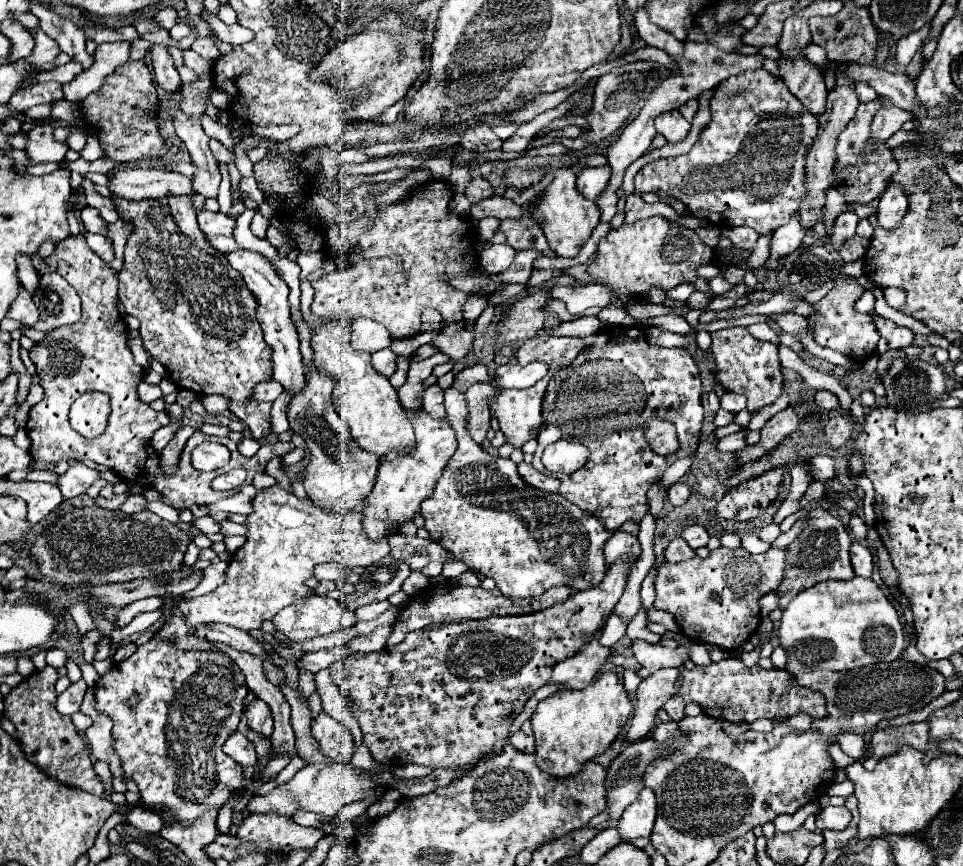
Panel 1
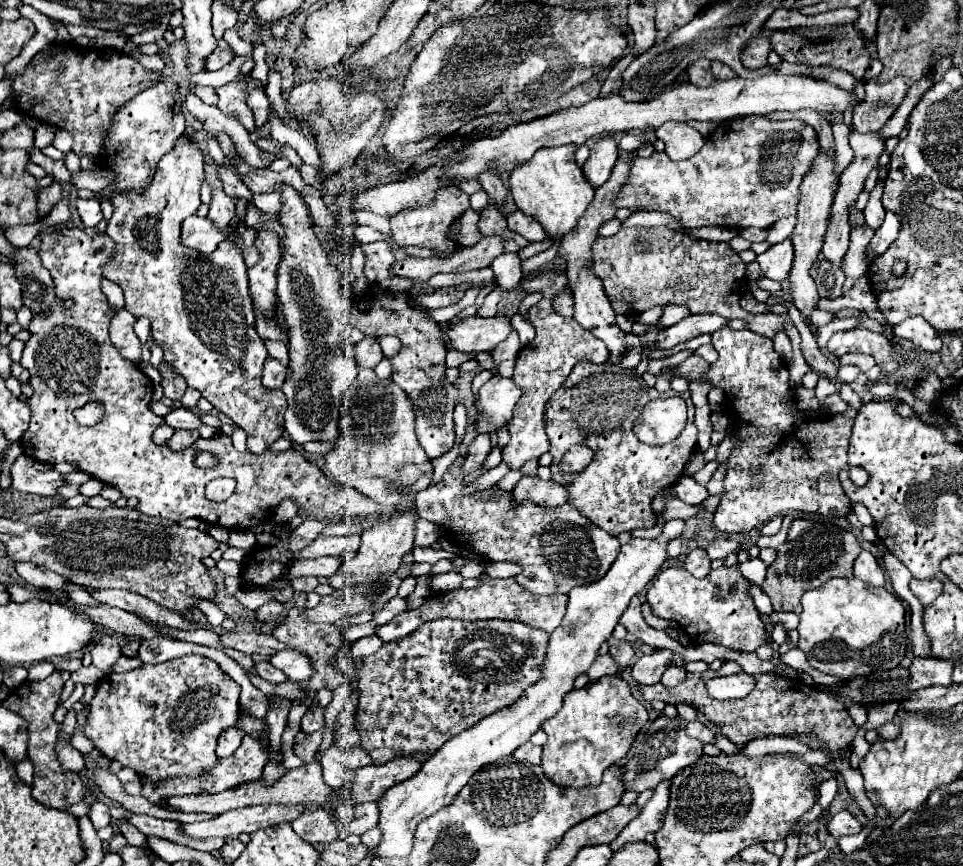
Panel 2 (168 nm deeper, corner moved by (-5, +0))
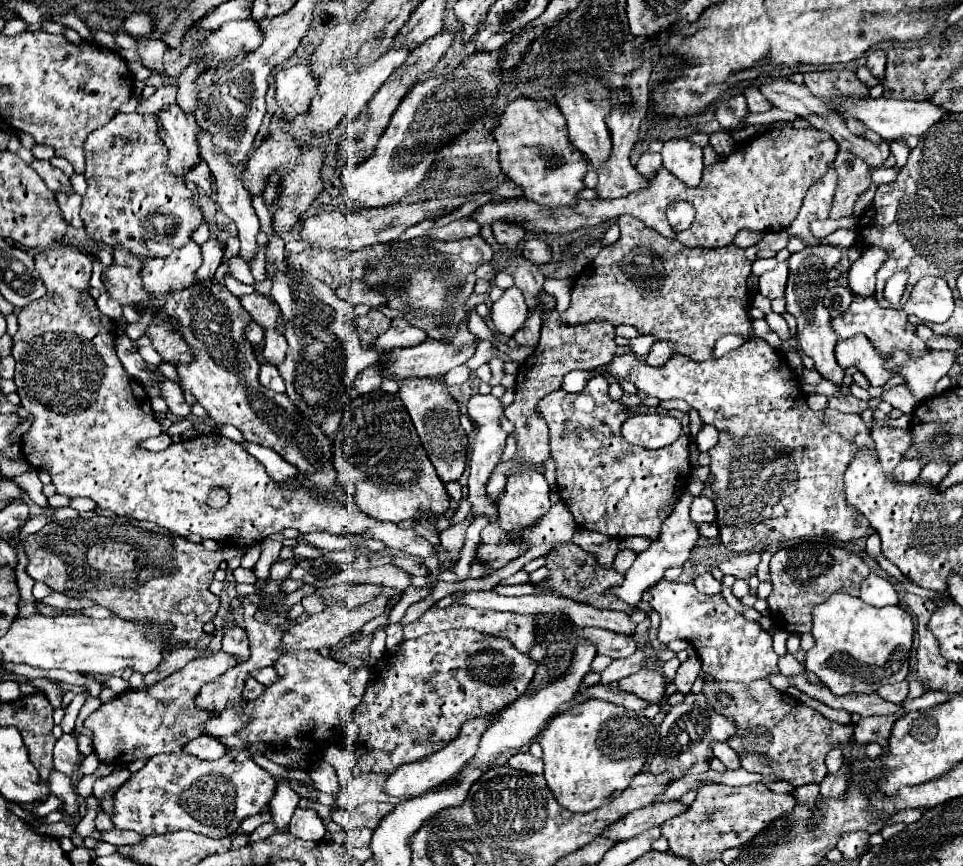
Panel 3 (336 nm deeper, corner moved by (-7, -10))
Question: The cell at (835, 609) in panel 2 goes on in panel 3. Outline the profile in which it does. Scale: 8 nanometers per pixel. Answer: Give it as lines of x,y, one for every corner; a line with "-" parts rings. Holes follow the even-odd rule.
832,594
826,602
814,606
812,614
812,636
814,646
804,654
804,666
812,670
826,688
834,694
850,694
850,692
866,692
872,694
886,684
898,684
908,674
908,660
912,648
914,624
910,614
900,606
874,608
864,604
860,598
850,594

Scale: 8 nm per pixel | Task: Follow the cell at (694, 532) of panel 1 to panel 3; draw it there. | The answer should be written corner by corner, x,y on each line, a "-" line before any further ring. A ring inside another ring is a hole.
750,552
750,554
738,554
732,558
726,558
720,562
722,574
732,574
734,578
750,578
756,572
756,566
760,562
760,552

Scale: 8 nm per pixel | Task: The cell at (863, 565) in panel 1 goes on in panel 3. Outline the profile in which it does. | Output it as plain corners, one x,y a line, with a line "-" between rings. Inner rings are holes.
870,572
868,578
862,580
860,586
860,598
870,604
870,606
888,606
888,604
898,604
898,594
888,578
882,578
874,572

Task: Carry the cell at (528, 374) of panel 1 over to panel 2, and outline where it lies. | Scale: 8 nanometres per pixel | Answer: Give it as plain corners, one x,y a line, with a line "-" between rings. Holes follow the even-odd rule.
492,376
476,394
476,422
478,434
494,434
508,426
512,408
520,400
522,390
516,388
512,378

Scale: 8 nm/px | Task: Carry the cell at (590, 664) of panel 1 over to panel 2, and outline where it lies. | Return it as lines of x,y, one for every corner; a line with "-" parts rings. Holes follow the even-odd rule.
604,654
604,656
598,656
598,658
594,660
594,664
588,668
586,674
590,676
590,680
598,680
598,678
602,678
602,676
614,676
614,674
618,674
618,672
622,672
622,670
624,670
624,668
618,666
610,654

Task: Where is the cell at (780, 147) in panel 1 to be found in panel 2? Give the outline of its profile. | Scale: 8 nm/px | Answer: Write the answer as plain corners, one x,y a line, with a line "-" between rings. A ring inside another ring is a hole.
746,116
720,124
716,132
708,138
704,148
684,160
672,162
664,152
654,152
650,158
636,156
630,166
628,182
620,188
614,200
616,208
632,210
656,210
670,214
682,228
702,228
702,226
722,226
722,228
770,228
776,220
784,216
794,216
800,202
802,178
812,170
814,158
818,156
818,140
812,126
800,120
770,122
762,116

